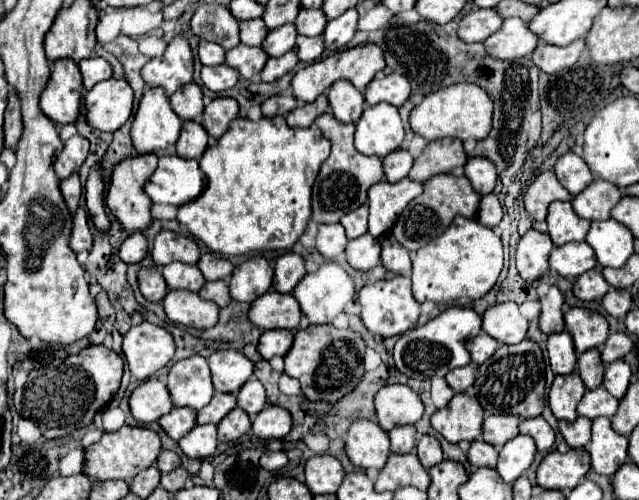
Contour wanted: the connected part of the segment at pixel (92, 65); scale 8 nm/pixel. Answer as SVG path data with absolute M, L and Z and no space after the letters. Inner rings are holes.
M93 56L93 58L87 58L87 60L81 60L79 62L79 68L81 68L81 74L83 74L83 84L85 84L85 90L91 90L97 82L103 82L107 78L111 78L111 64L99 56Z

